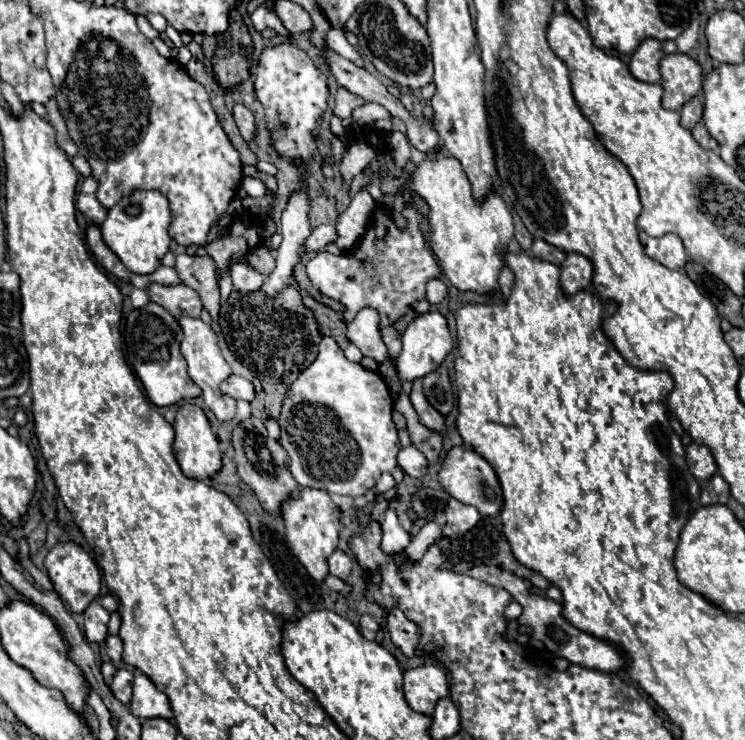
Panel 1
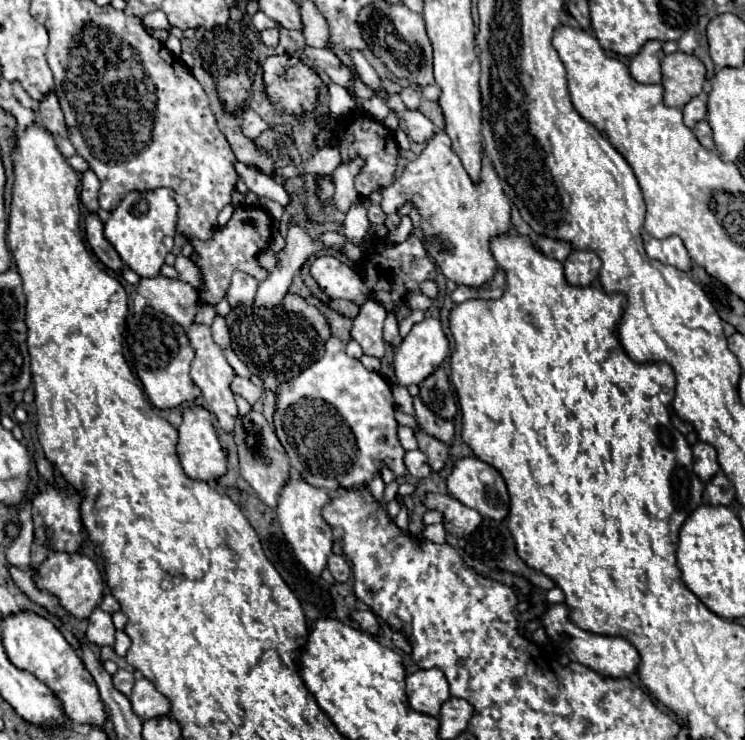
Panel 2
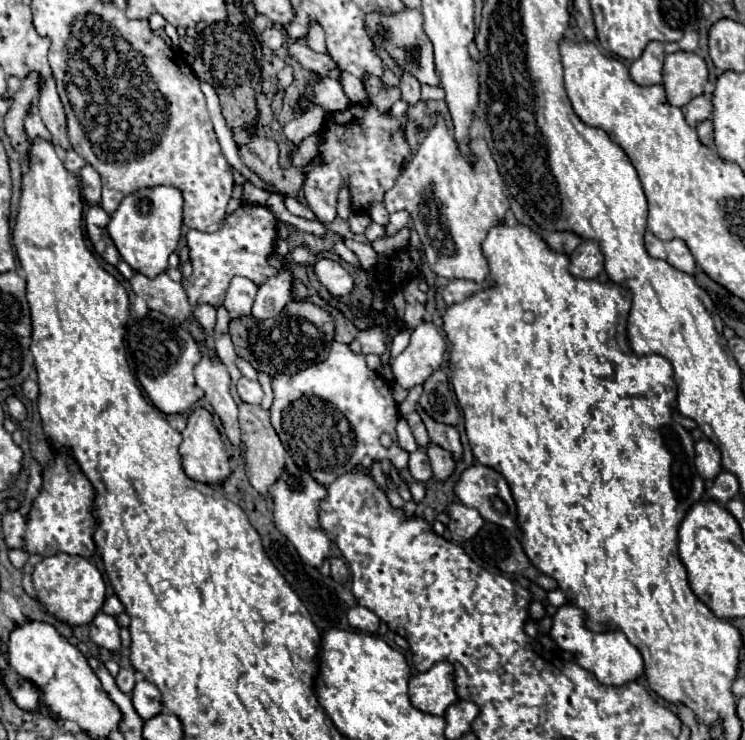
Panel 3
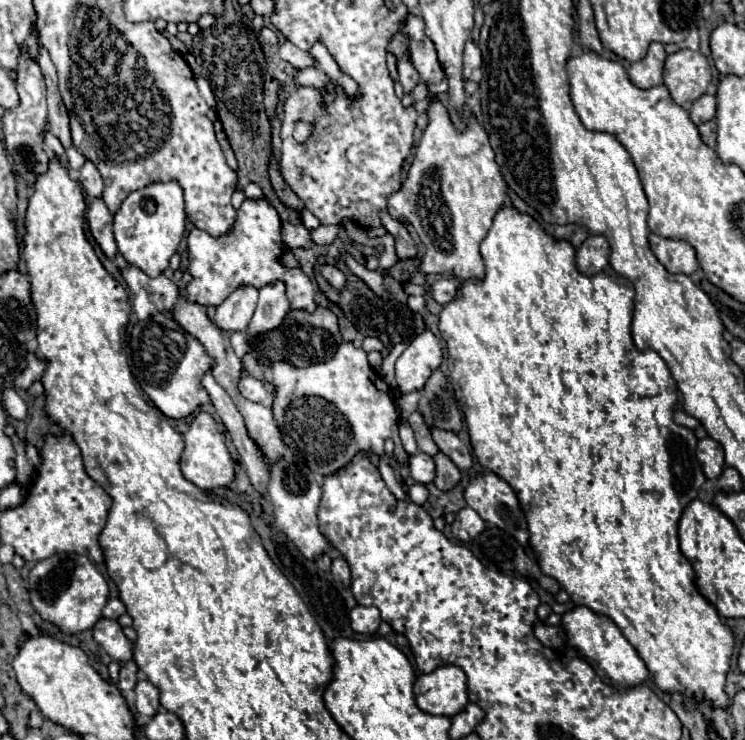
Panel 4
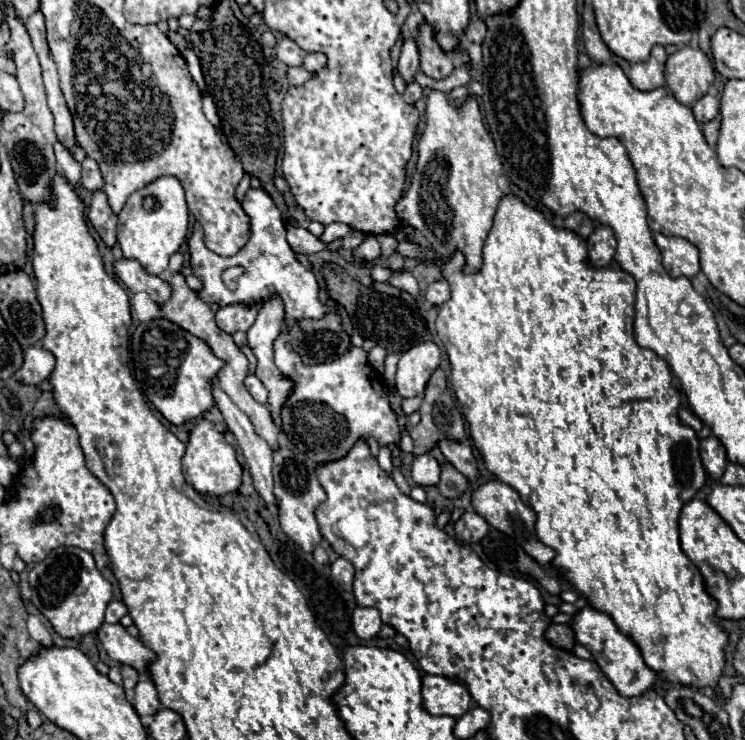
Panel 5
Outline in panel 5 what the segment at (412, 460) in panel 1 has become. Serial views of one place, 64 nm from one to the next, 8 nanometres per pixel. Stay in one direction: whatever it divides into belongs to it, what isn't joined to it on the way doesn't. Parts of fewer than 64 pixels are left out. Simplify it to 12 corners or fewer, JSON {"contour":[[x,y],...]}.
{"contour":[[430,454],[416,456],[412,478],[420,486],[436,486],[440,464]]}

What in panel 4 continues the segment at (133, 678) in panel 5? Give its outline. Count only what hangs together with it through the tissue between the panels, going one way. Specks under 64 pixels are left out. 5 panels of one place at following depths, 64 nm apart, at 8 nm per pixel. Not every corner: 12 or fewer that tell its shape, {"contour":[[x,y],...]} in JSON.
{"contour":[[132,664],[120,668],[118,688],[122,694],[134,690],[136,668]]}

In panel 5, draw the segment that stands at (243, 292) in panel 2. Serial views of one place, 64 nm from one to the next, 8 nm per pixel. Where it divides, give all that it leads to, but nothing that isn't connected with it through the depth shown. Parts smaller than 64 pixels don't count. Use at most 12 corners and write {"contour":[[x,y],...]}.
{"contour":[[228,304],[216,312],[216,324],[228,334],[254,324],[258,304]]}

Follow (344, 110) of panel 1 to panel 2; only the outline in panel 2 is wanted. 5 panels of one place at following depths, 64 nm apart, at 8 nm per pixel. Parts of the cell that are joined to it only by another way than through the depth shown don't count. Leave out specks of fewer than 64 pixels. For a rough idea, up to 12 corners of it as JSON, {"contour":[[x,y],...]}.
{"contour":[[330,84],[330,114],[348,118],[356,108],[354,96]]}

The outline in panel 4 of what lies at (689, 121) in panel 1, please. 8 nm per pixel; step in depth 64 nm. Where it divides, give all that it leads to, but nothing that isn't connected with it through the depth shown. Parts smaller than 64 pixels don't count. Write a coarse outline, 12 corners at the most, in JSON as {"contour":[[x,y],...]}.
{"contour":[[710,94],[692,102],[688,114],[696,126],[712,120],[716,98]]}

